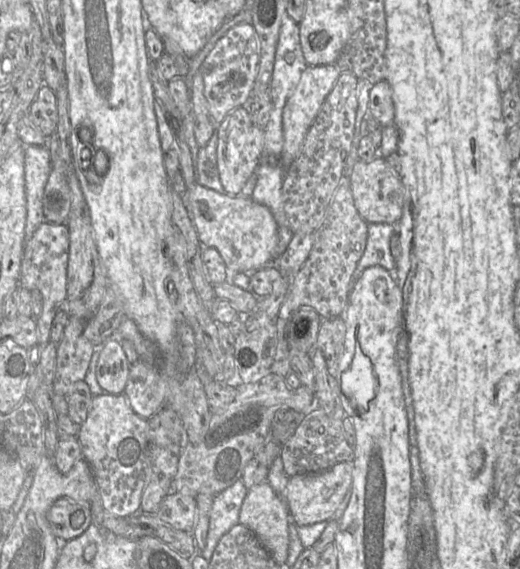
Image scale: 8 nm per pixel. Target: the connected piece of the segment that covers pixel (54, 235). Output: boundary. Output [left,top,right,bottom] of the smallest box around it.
[19,222,69,346]

